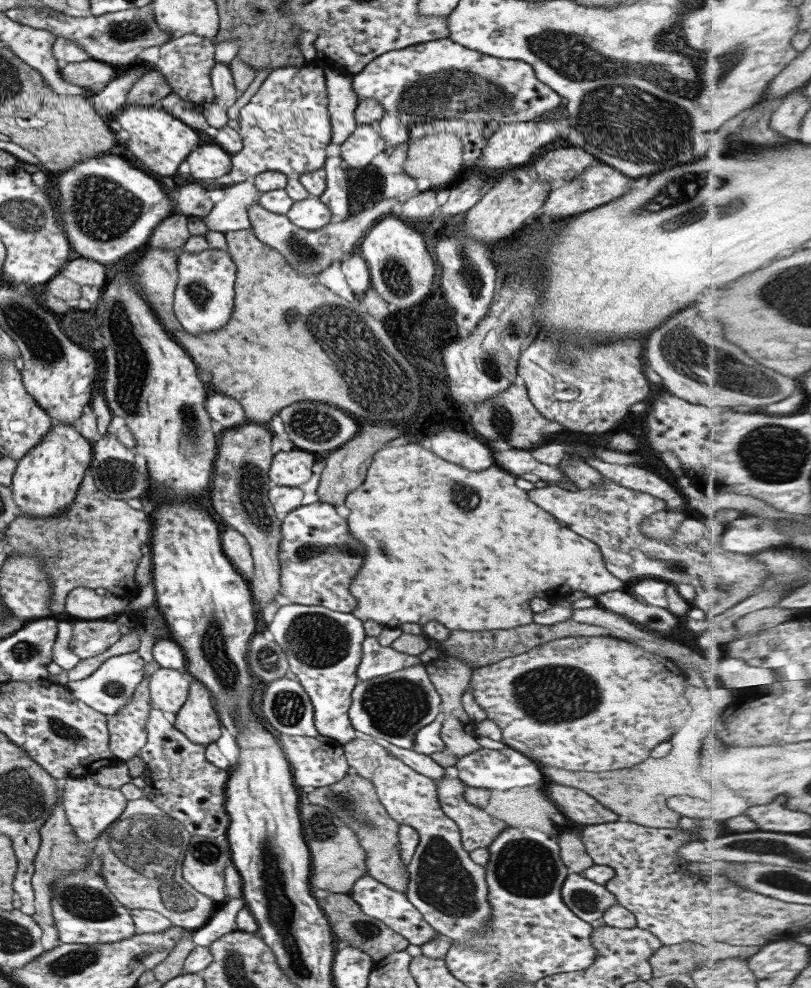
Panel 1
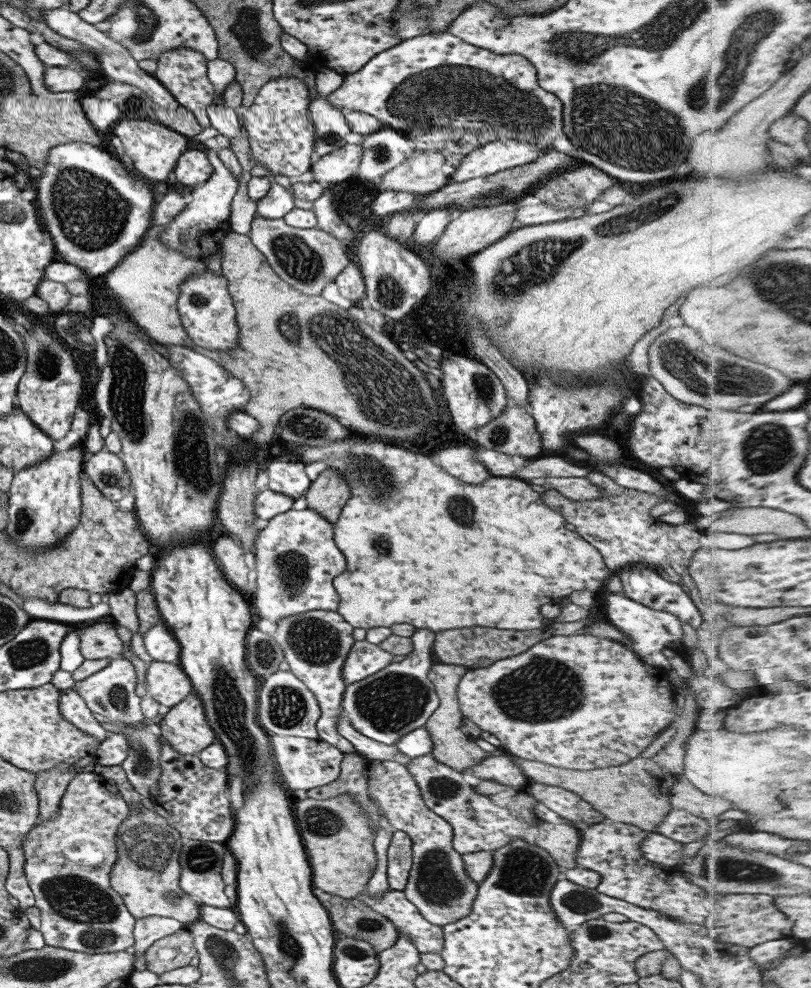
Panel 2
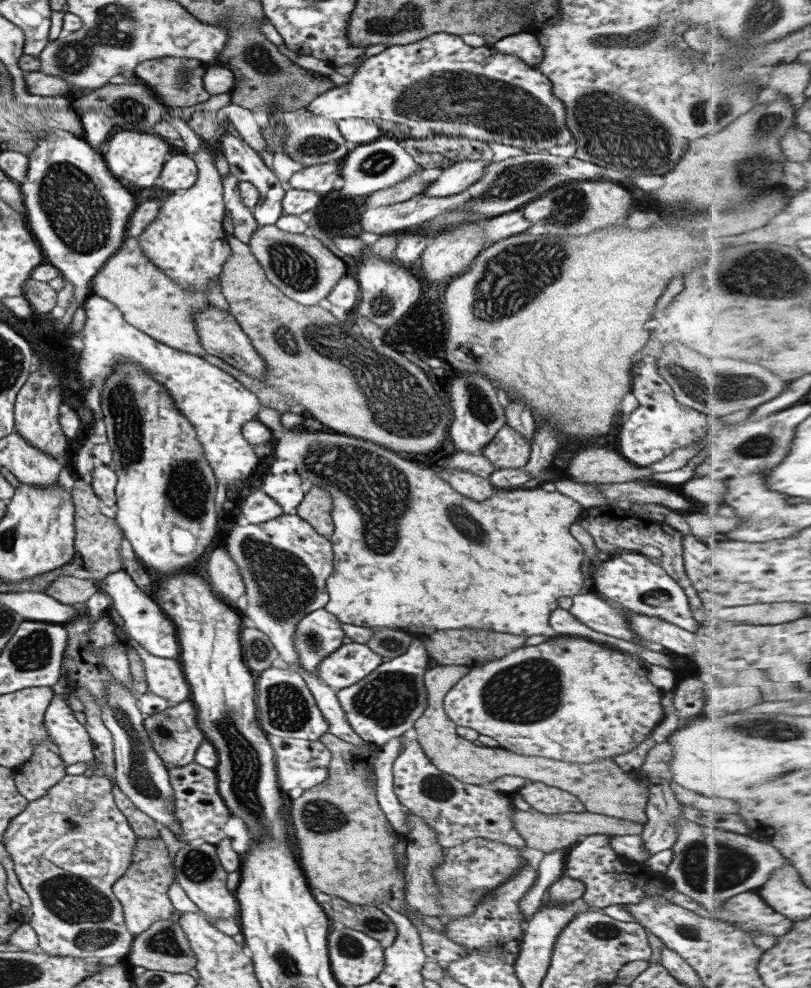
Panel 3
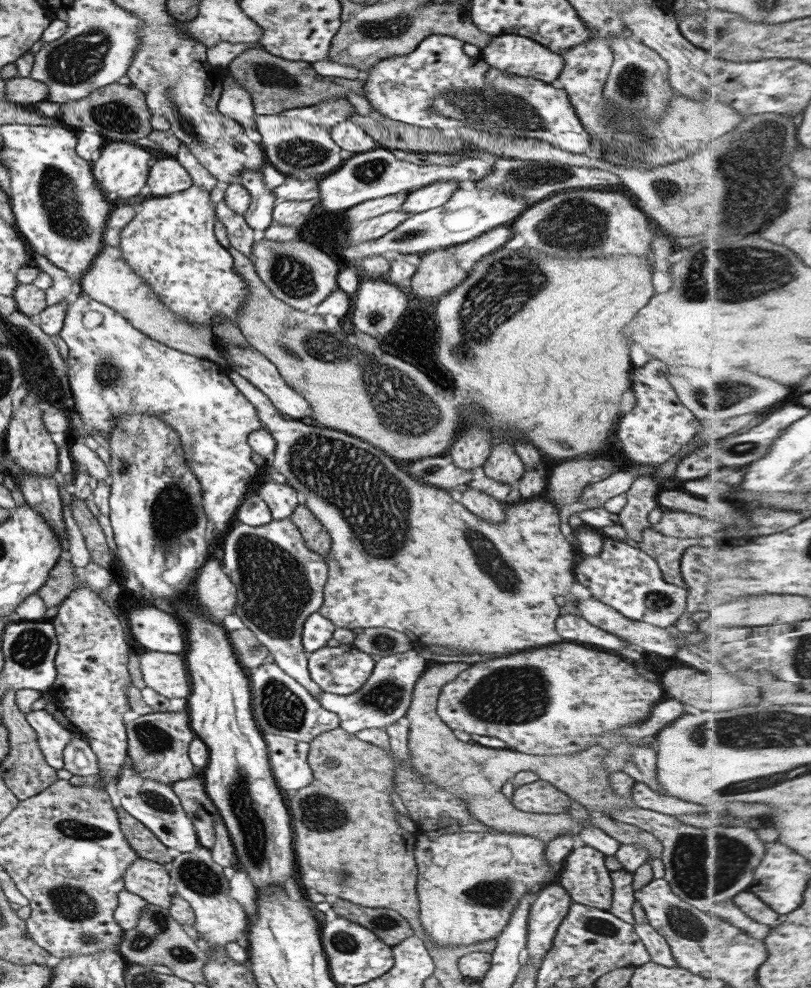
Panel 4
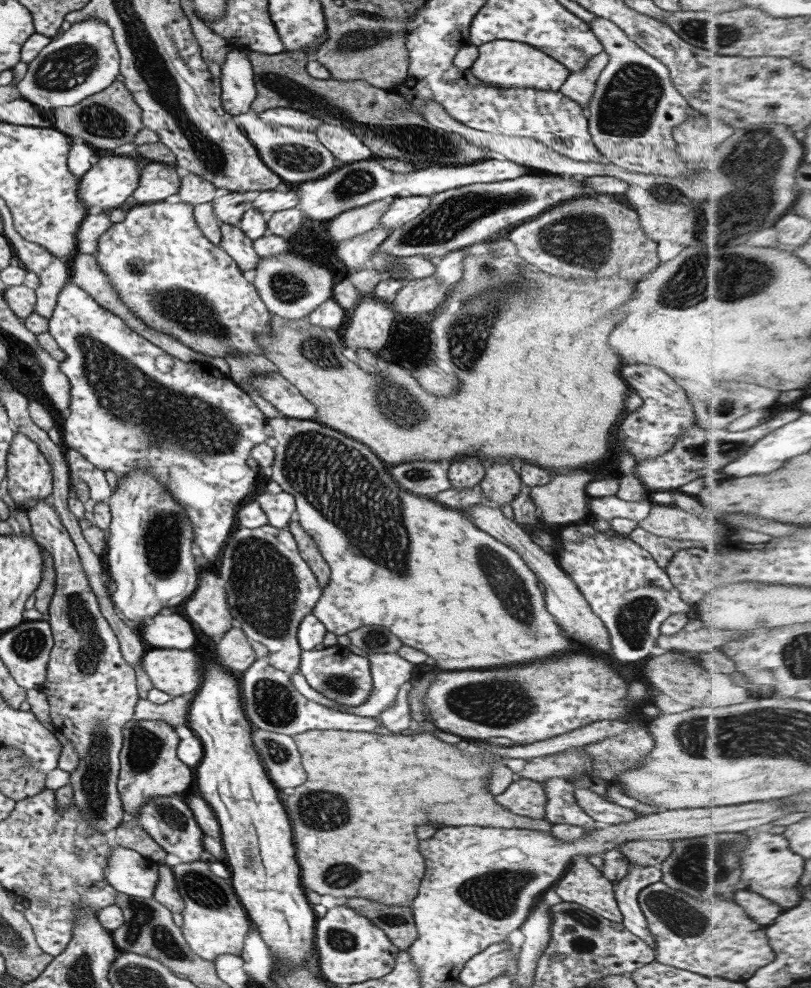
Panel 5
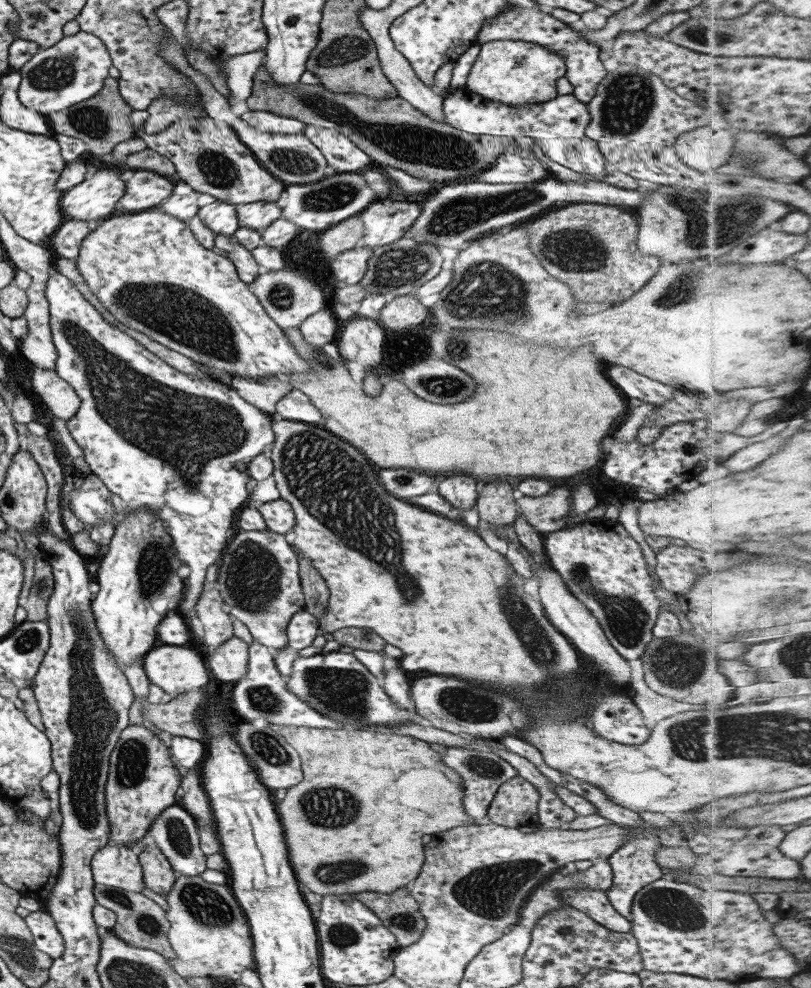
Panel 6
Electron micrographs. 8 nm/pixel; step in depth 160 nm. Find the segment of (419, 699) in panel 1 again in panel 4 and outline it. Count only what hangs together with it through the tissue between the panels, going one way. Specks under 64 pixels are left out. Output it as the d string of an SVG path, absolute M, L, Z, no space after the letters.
M413 650L383 656L374 664L367 681L355 692L349 696L337 696L337 694L322 692L317 697L317 702L321 708L335 714L339 719L338 726L349 734L355 734L365 728L386 728L405 717L411 702L413 687L426 670L425 664L425 660Z

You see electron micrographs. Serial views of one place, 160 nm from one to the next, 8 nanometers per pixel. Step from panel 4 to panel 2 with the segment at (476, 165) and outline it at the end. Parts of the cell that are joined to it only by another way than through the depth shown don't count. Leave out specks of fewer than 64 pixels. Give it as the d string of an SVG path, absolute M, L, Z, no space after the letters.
M381 126L360 145L361 159L353 176L362 182L377 184L385 172L412 154L409 140L393 127Z

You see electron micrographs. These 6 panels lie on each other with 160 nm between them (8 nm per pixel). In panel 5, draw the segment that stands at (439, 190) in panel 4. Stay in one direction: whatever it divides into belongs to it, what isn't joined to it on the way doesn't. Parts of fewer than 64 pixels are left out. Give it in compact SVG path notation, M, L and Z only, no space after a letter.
M407 196L407 198L395 198L391 200L390 206L379 217L378 225L387 230L388 233L393 232L395 228L405 225L410 219L416 218L418 214L429 206L429 198L427 196Z

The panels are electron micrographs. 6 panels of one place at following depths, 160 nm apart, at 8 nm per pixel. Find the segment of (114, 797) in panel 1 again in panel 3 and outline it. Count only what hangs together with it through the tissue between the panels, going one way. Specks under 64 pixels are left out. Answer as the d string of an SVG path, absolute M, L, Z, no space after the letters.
M86 688L69 692L84 707L83 727L93 745L93 759L101 762L103 776L63 776L47 789L41 797L28 801L25 810L9 821L3 833L2 843L13 861L13 870L20 887L30 898L30 927L35 931L38 945L48 955L73 957L85 960L124 961L130 951L133 935L124 925L122 906L112 893L112 884L129 866L132 846L137 837L123 813L114 803L111 792L111 775L114 771L112 736L103 726L102 711Z

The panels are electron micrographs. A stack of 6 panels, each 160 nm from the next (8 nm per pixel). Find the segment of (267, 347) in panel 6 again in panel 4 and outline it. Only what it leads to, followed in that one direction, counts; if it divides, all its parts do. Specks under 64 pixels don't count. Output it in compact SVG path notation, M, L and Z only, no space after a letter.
M192 185L170 196L145 197L141 204L135 206L133 219L121 230L117 248L124 262L149 285L147 290L151 290L161 304L190 325L210 328L213 317L225 317L236 325L236 310L249 293L241 277L232 271L232 256L215 241L215 205L209 202L209 194Z

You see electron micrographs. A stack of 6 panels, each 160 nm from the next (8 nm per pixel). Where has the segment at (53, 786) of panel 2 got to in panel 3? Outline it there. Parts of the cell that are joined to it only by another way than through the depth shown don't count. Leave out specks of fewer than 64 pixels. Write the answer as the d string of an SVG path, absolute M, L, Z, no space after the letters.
M38 742L34 754L21 766L11 769L13 782L20 795L28 801L41 798L48 788L55 785L65 774L65 766L58 754Z

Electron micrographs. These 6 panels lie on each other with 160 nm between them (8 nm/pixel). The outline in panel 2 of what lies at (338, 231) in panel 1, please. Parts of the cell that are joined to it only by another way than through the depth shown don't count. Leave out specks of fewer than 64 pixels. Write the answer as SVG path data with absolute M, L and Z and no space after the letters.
M260 217L255 218L250 223L250 230L247 235L252 242L252 245L259 250L266 258L271 270L283 281L286 282L293 290L301 292L305 296L317 296L323 290L323 286L334 278L347 266L349 258L345 254L348 252L348 244L342 243L335 237L327 235L323 230L318 230L316 227L307 228L291 228L287 226L282 219L263 219Z

